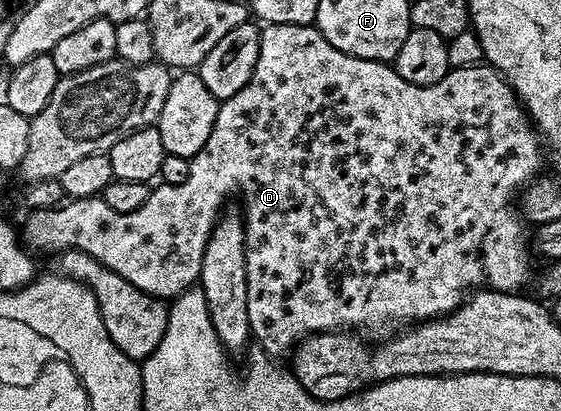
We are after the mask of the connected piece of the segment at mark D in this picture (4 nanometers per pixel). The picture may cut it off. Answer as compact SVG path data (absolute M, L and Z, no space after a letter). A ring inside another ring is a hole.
M265 24L264 27L261 28L261 37L259 38L259 62L255 62L255 70L251 74L247 86L243 86L243 90L239 90L239 94L235 94L231 98L220 101L217 109L217 117L215 118L215 126L211 130L211 138L207 138L203 150L199 150L190 159L187 182L183 182L182 184L158 183L156 187L150 191L147 202L143 202L143 206L139 206L139 210L131 210L131 214L119 214L119 210L111 210L111 206L107 206L107 202L101 196L88 196L88 198L79 198L78 200L66 199L64 203L56 208L35 208L28 213L29 217L26 218L25 225L20 225L19 236L30 253L38 254L37 252L54 252L54 254L60 254L70 250L74 252L85 252L91 258L95 258L95 262L107 266L107 270L119 274L119 278L131 282L131 286L143 290L148 296L154 298L176 298L180 296L185 289L194 287L194 285L198 283L201 274L201 263L203 262L203 250L207 246L207 238L211 234L213 225L217 223L219 213L226 207L227 201L225 201L225 199L228 198L229 192L241 192L242 198L245 199L245 204L243 203L243 215L245 217L245 257L247 258L247 314L249 315L249 331L252 339L255 341L256 347L260 349L260 351L264 352L265 355L270 358L281 358L277 356L283 355L285 351L286 355L290 349L300 344L305 337L312 336L315 332L356 330L358 333L364 334L366 337L381 335L381 337L384 337L386 334L392 333L394 330L404 329L406 326L412 325L414 322L436 320L438 316L448 316L450 312L461 307L467 294L472 293L474 290L520 293L522 289L524 289L521 287L523 287L528 280L530 283L531 280L531 272L529 276L529 252L531 256L531 248L527 243L527 232L525 236L526 225L523 223L523 217L515 201L518 199L521 189L542 171L541 160L543 164L543 144L537 135L537 130L533 121L529 119L525 109L522 108L521 102L518 100L513 87L511 87L509 83L507 83L506 80L494 70L494 68L490 68L489 65L484 62L480 64L470 64L468 66L450 67L449 73L447 73L442 80L435 82L431 86L423 86L420 88L419 86L415 86L411 82L407 82L403 79L403 77L397 72L396 67L390 66L388 63L380 60L355 58L351 54L335 50L335 46L331 46L331 42L327 42L327 38L323 38L323 34L316 28L316 26L306 26L303 24Z

